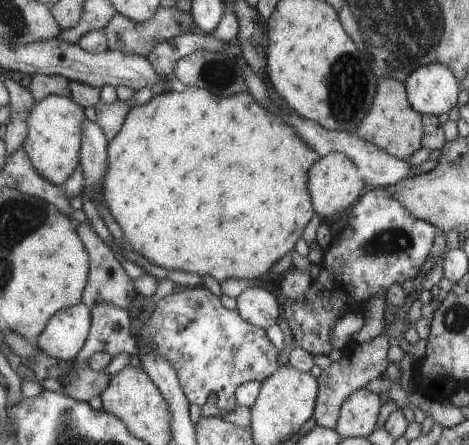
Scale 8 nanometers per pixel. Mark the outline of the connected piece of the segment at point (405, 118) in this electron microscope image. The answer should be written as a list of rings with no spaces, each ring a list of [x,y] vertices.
[[[380,78],[370,110],[365,118],[358,122],[355,134],[388,155],[405,159],[415,151],[415,148],[419,148],[422,120],[421,114],[410,105],[406,97],[405,84],[390,78]]]

